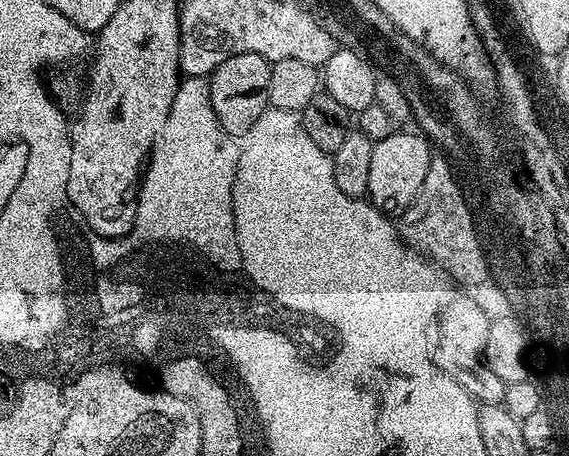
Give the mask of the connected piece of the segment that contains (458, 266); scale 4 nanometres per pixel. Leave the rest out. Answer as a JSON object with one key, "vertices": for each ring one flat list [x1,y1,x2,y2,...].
{"vertices":[[439,151,433,153,426,178,415,199,400,216,399,232,410,248,433,261,438,268,455,273,457,282,477,283,489,279,488,262,473,221,473,211,466,202,462,186,458,184,446,157]]}

